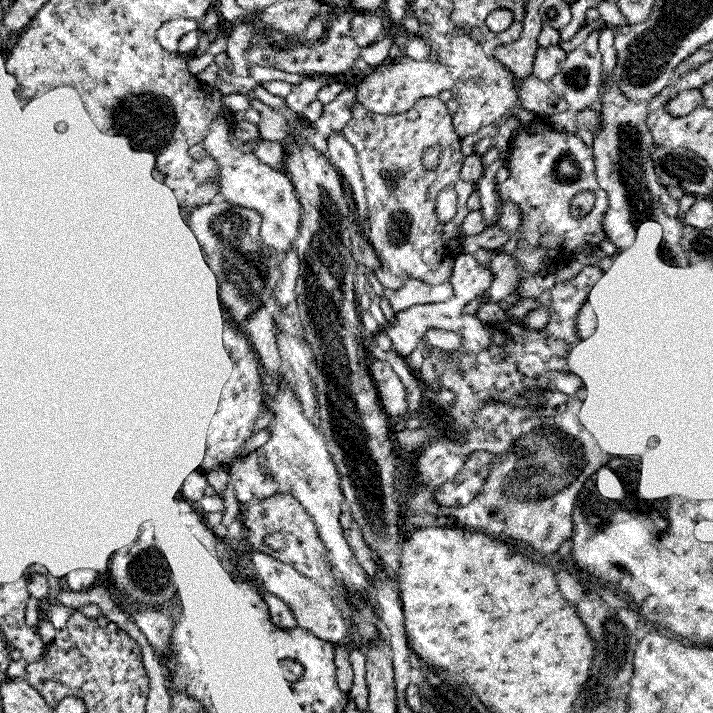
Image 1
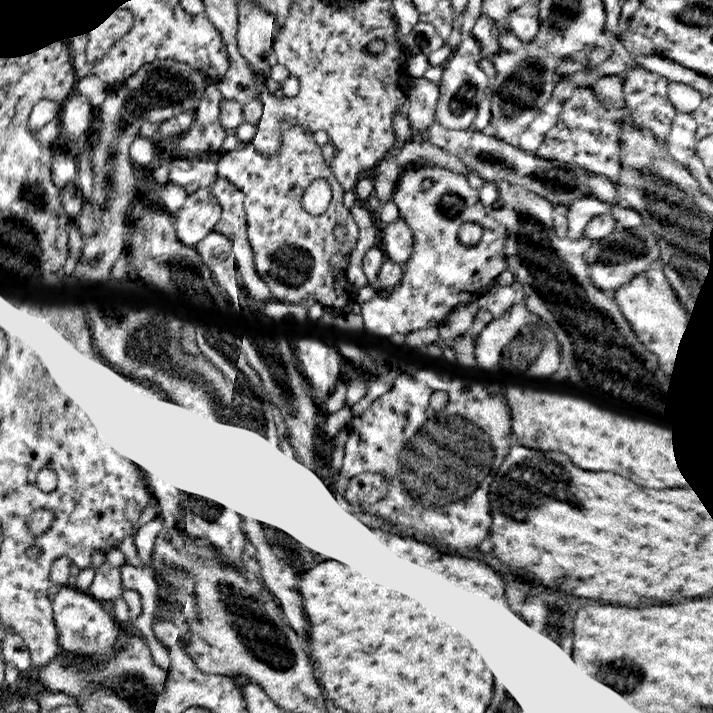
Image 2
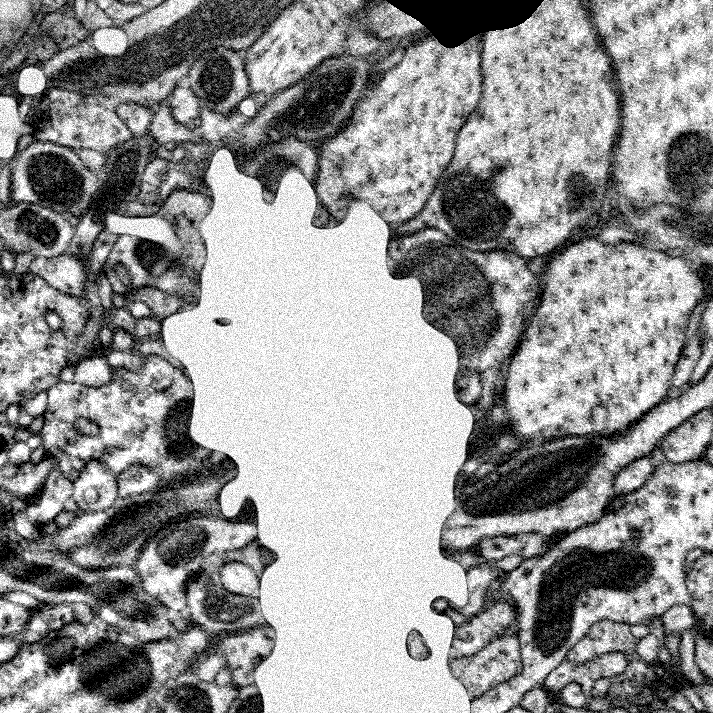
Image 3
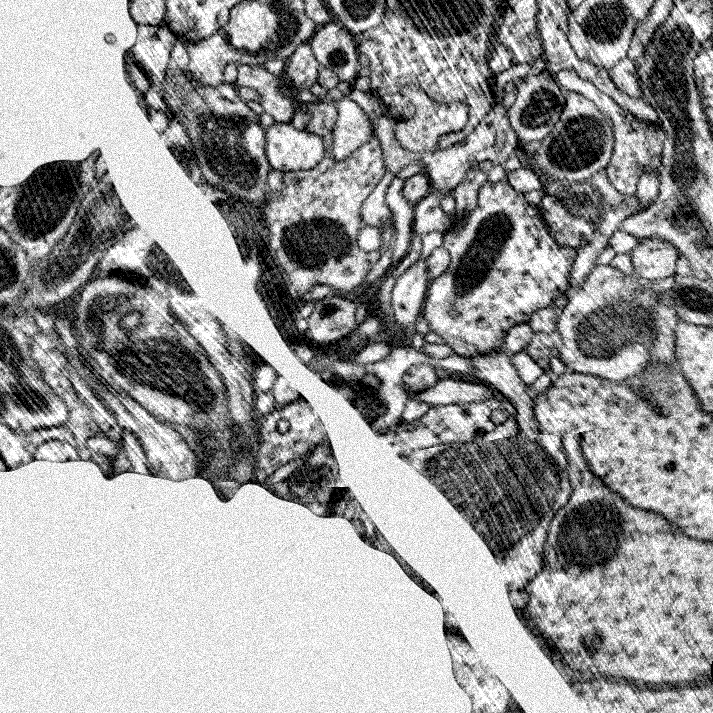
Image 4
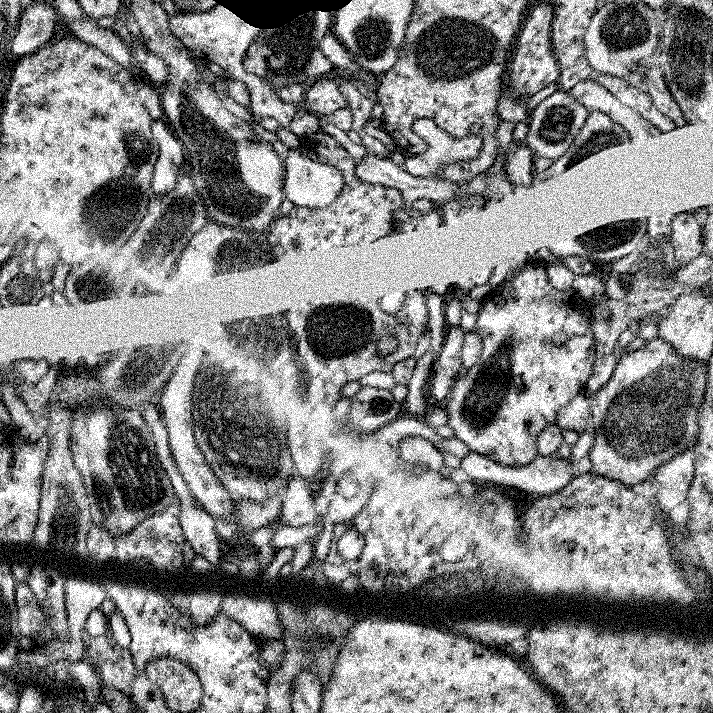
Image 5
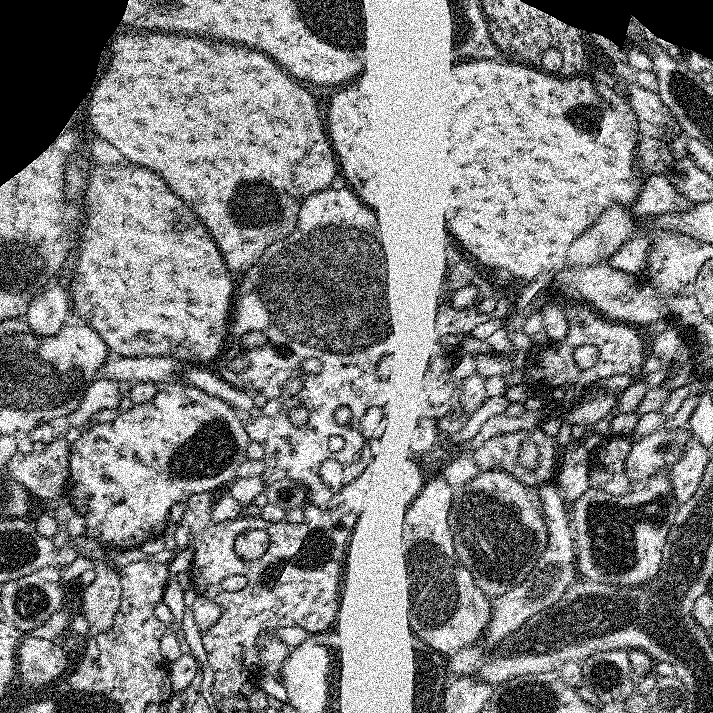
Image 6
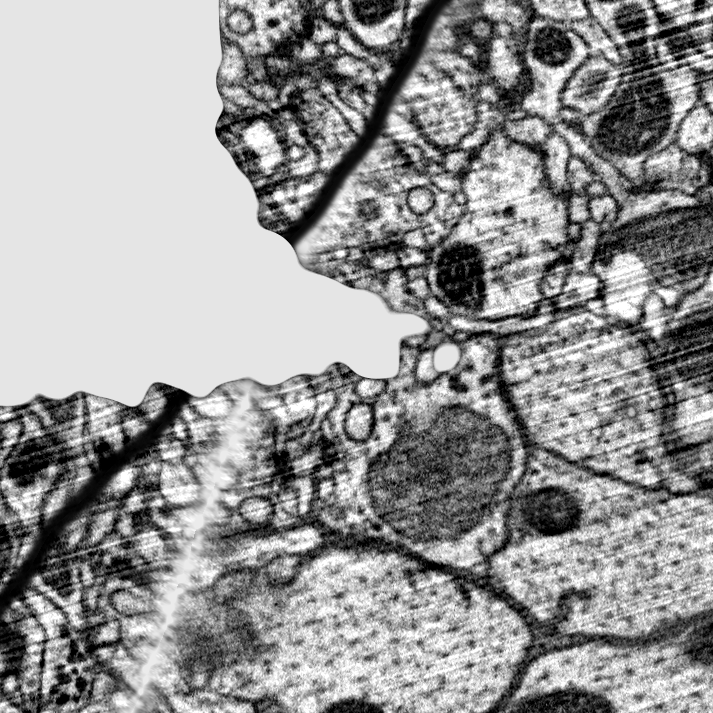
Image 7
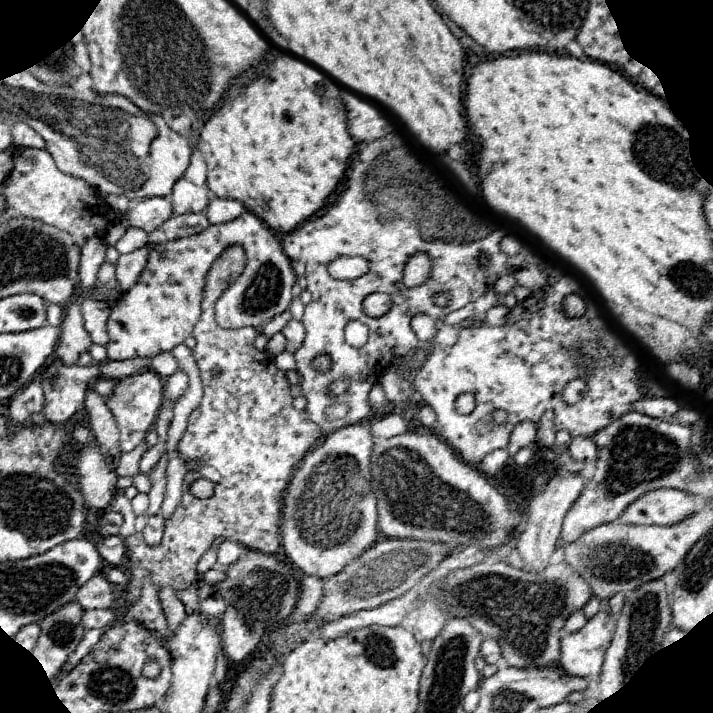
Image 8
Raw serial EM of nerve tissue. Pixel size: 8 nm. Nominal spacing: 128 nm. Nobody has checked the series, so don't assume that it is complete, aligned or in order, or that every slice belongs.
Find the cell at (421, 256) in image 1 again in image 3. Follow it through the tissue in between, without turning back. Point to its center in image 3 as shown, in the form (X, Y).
(158, 418)

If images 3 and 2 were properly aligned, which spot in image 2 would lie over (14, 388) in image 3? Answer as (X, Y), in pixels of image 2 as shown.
(303, 75)

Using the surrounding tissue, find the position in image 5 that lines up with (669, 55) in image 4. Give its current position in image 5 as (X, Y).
(693, 49)

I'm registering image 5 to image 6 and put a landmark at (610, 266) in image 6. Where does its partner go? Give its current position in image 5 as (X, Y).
(279, 652)

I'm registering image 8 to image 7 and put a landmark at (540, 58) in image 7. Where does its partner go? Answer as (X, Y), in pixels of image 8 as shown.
(27, 367)

